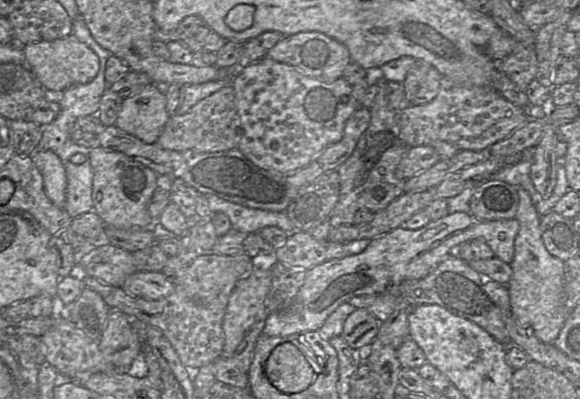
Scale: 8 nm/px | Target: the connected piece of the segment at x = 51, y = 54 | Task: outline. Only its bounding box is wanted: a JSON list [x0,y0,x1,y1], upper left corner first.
[23,34,99,92]

